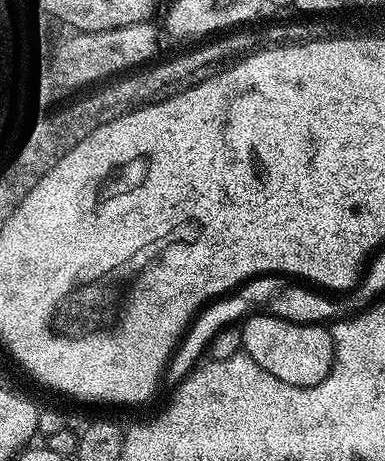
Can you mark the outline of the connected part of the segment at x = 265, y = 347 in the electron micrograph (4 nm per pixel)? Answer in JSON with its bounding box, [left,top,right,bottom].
[240,314,332,388]

